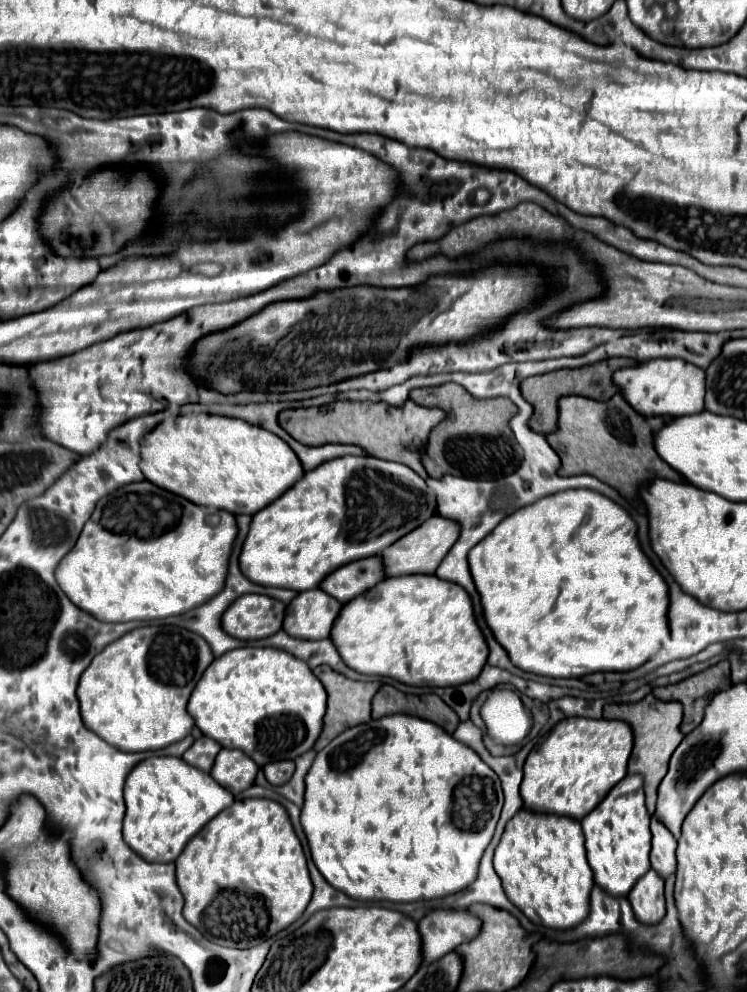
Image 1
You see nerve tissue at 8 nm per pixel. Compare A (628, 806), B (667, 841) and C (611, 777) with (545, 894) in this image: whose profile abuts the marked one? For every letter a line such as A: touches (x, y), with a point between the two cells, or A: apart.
A: touches (585, 852)
B: apart
C: touches (550, 813)

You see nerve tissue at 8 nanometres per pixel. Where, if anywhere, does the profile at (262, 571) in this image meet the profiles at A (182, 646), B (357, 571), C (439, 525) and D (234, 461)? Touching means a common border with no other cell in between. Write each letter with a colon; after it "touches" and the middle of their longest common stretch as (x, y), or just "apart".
A: apart
B: touches (345, 564)
C: touches (406, 534)
D: touches (280, 495)

